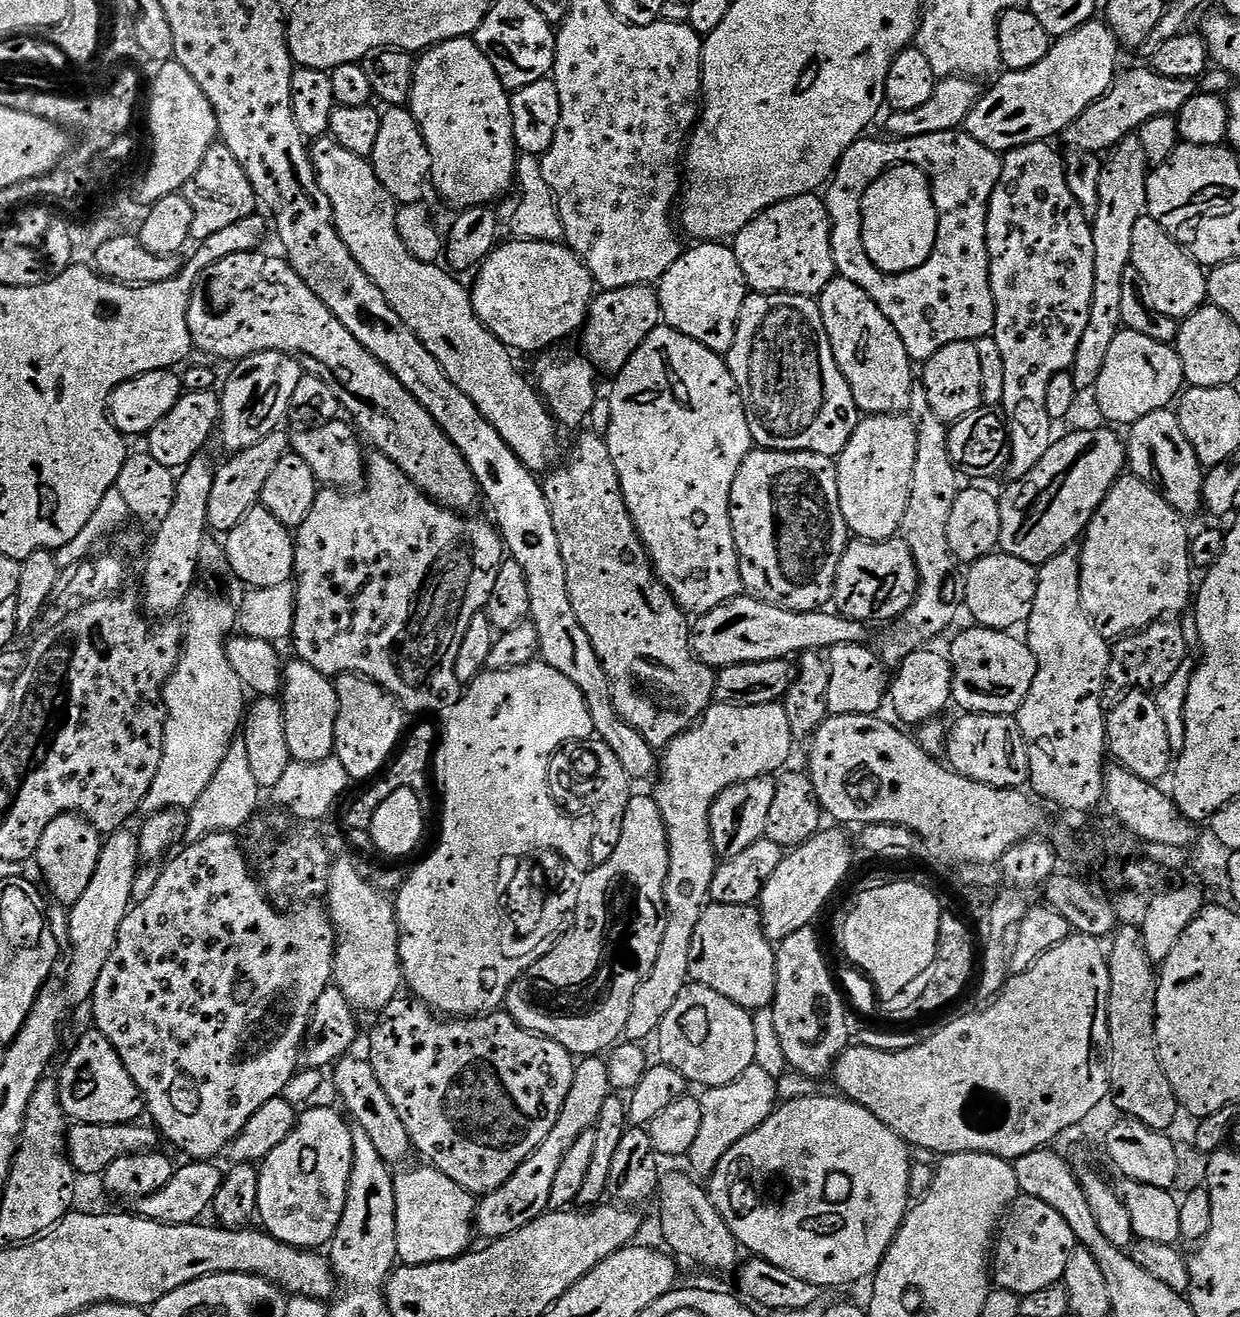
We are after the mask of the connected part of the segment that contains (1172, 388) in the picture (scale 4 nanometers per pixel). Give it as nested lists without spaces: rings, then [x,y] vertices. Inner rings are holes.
[[[1124,328],[1114,338],[1110,351],[1106,354],[1106,363],[1102,366],[1102,374],[1098,374],[1094,385],[1096,404],[1112,426],[1137,424],[1146,414],[1163,412],[1168,404],[1181,395],[1185,387],[1184,371],[1180,355],[1172,344],[1154,342],[1154,338],[1146,338],[1146,334],[1138,334],[1134,330]]]

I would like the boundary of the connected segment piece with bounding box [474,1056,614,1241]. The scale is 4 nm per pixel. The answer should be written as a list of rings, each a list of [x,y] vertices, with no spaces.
[[[586,1056],[577,1063],[574,1070],[574,1086],[570,1086],[570,1094],[566,1094],[566,1102],[562,1106],[562,1114],[558,1122],[554,1122],[554,1130],[546,1134],[542,1146],[538,1146],[514,1170],[514,1174],[498,1190],[487,1193],[476,1205],[474,1228],[477,1233],[488,1236],[489,1241],[500,1240],[503,1236],[522,1230],[530,1222],[549,1211],[550,1189],[554,1182],[558,1166],[566,1156],[566,1150],[578,1140],[583,1132],[590,1132],[596,1127],[598,1113],[606,1103],[606,1098],[613,1095],[610,1086],[608,1061],[600,1056]]]

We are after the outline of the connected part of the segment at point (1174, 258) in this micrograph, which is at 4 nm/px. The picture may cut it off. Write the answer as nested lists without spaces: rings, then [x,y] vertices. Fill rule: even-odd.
[[[1145,214],[1142,218],[1138,218],[1138,222],[1134,222],[1131,267],[1136,268],[1138,274],[1142,274],[1146,299],[1156,316],[1168,316],[1171,320],[1182,322],[1199,308],[1205,307],[1208,298],[1208,278],[1205,269],[1180,247],[1180,243],[1169,232],[1162,230],[1162,226],[1154,222],[1154,218],[1150,215]]]

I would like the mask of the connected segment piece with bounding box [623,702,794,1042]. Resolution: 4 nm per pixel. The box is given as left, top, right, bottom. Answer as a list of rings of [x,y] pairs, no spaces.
[[[777,702],[775,704],[763,704],[762,706],[738,706],[737,708],[729,704],[713,703],[712,707],[700,717],[695,727],[683,732],[677,740],[673,740],[663,753],[662,776],[664,772],[664,780],[657,779],[655,781],[655,784],[657,784],[656,792],[654,791],[654,799],[658,810],[662,814],[662,822],[666,826],[666,838],[668,839],[668,877],[666,878],[666,886],[664,887],[664,907],[666,909],[664,933],[662,934],[662,946],[658,950],[658,958],[654,961],[654,970],[650,970],[650,974],[642,982],[642,986],[638,986],[638,990],[634,990],[634,1002],[630,1002],[630,1018],[626,1018],[626,1030],[623,1034],[625,1041],[644,1042],[647,1041],[647,1036],[655,1037],[662,1026],[662,1018],[666,1018],[666,1014],[670,1014],[670,1006],[674,1006],[678,994],[682,994],[682,990],[688,987],[690,983],[688,979],[688,971],[690,970],[690,942],[694,942],[694,929],[698,927],[698,922],[702,919],[704,909],[709,903],[710,882],[714,882],[714,870],[718,863],[718,857],[714,850],[714,842],[710,838],[710,810],[714,806],[716,797],[722,794],[722,790],[726,790],[735,784],[746,782],[750,778],[779,773],[787,765],[784,763],[792,756],[792,743],[794,743],[794,737],[790,730],[790,721],[786,718],[786,710],[784,709],[783,703]]]

